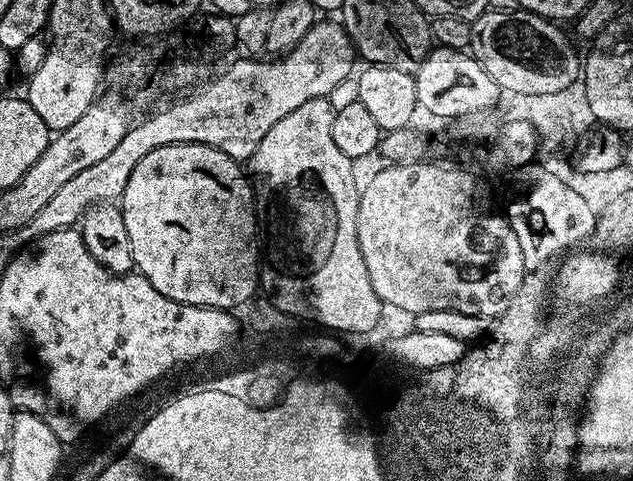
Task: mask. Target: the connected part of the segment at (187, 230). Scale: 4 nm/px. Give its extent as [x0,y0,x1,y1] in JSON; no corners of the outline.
[118,144,258,311]

